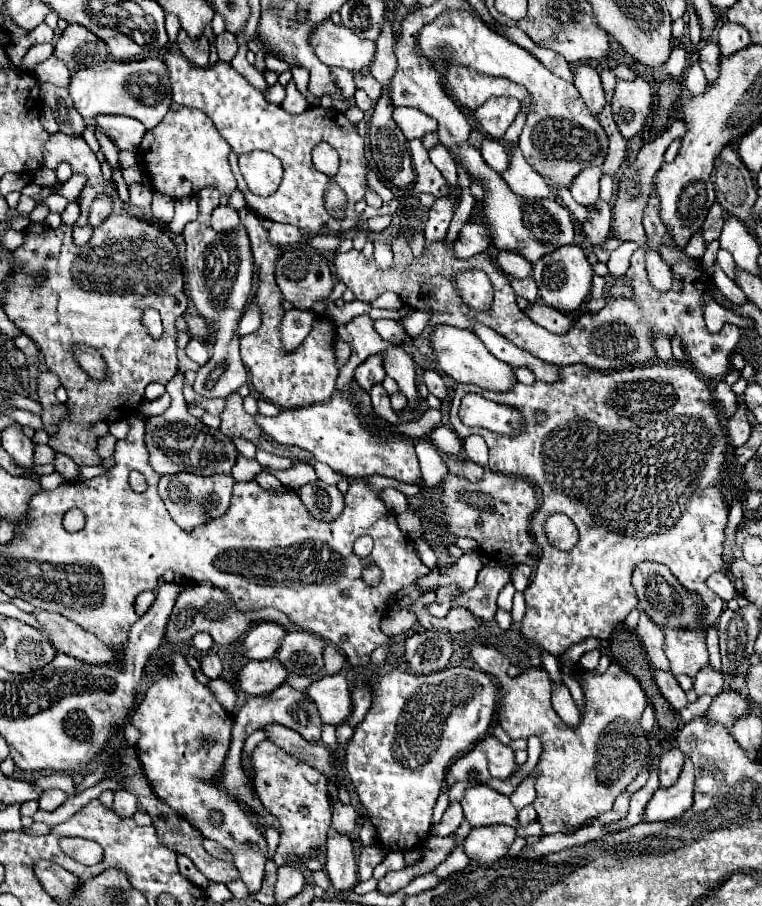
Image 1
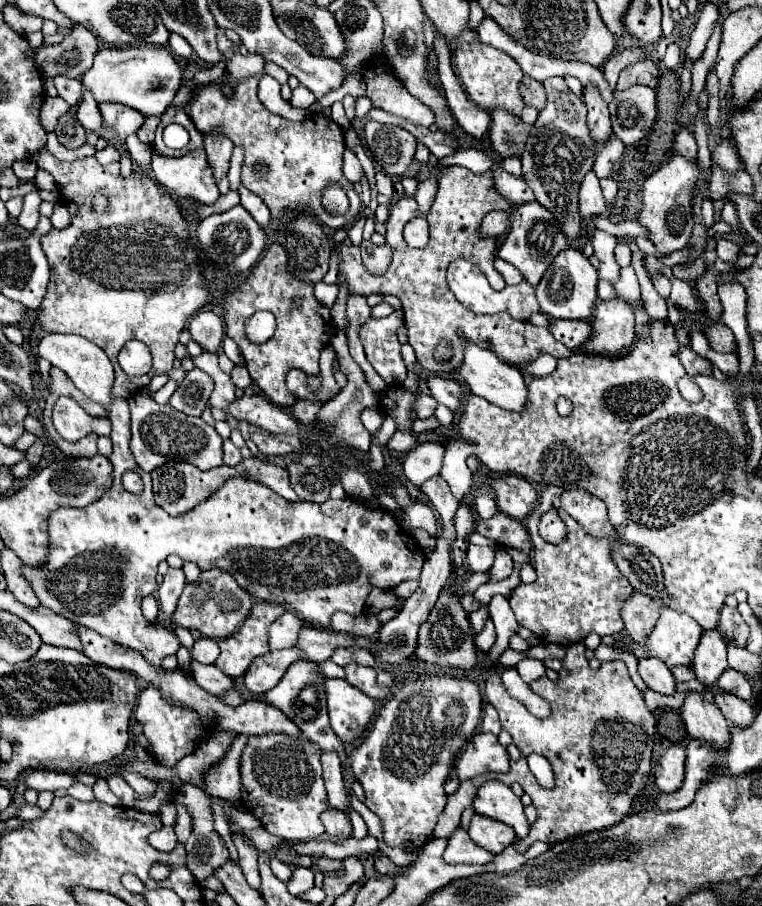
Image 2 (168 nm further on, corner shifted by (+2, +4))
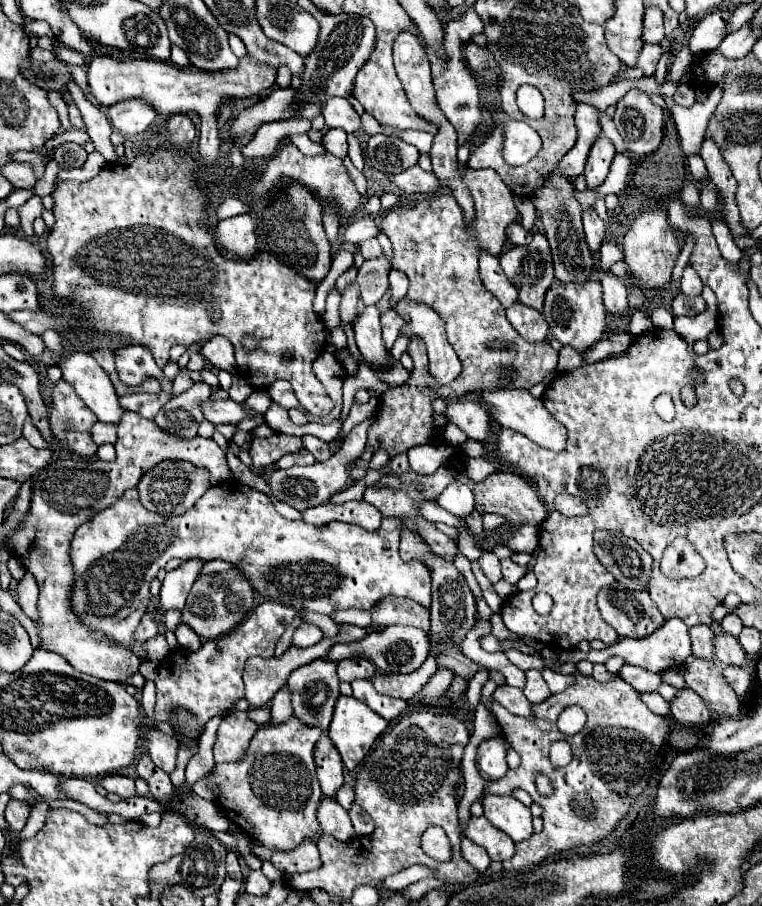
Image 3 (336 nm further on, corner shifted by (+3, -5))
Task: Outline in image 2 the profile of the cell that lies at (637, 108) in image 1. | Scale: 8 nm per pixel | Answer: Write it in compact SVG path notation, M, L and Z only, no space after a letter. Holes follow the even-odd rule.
M632 85L626 91L616 91L610 103L614 135L624 145L634 145L644 139L656 121L656 93L646 85Z

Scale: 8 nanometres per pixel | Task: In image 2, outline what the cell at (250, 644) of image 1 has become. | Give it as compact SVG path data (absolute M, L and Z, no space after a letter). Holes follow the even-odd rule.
M284 613L282 617L278 617L272 625L270 625L270 649L286 649L286 647L294 647L294 641L298 639L298 629L302 629L304 623L298 615L294 613Z

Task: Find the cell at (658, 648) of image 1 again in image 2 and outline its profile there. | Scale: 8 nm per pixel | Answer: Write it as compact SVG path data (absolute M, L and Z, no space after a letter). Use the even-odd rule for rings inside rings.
M634 591L622 603L620 617L624 621L626 633L634 641L642 643L642 641L646 641L646 637L650 635L650 631L654 629L658 617L660 617L660 603L654 601L652 597L646 597L644 593Z

